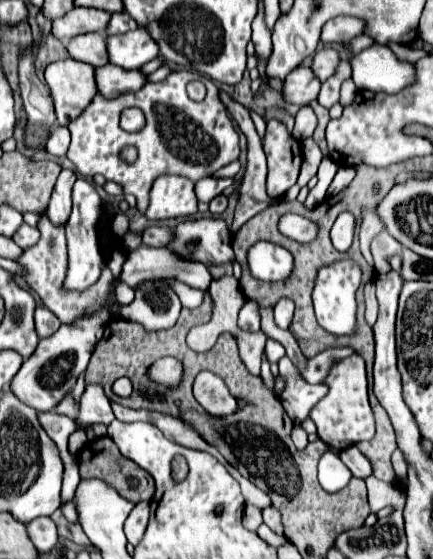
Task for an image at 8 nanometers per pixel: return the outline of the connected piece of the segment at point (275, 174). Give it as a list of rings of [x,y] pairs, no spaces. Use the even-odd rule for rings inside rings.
[[[277,120],[267,122],[263,150],[267,154],[267,164],[269,164],[269,176],[267,176],[269,196],[273,200],[279,200],[297,182],[299,176],[299,166],[295,172],[293,138],[281,122]]]

